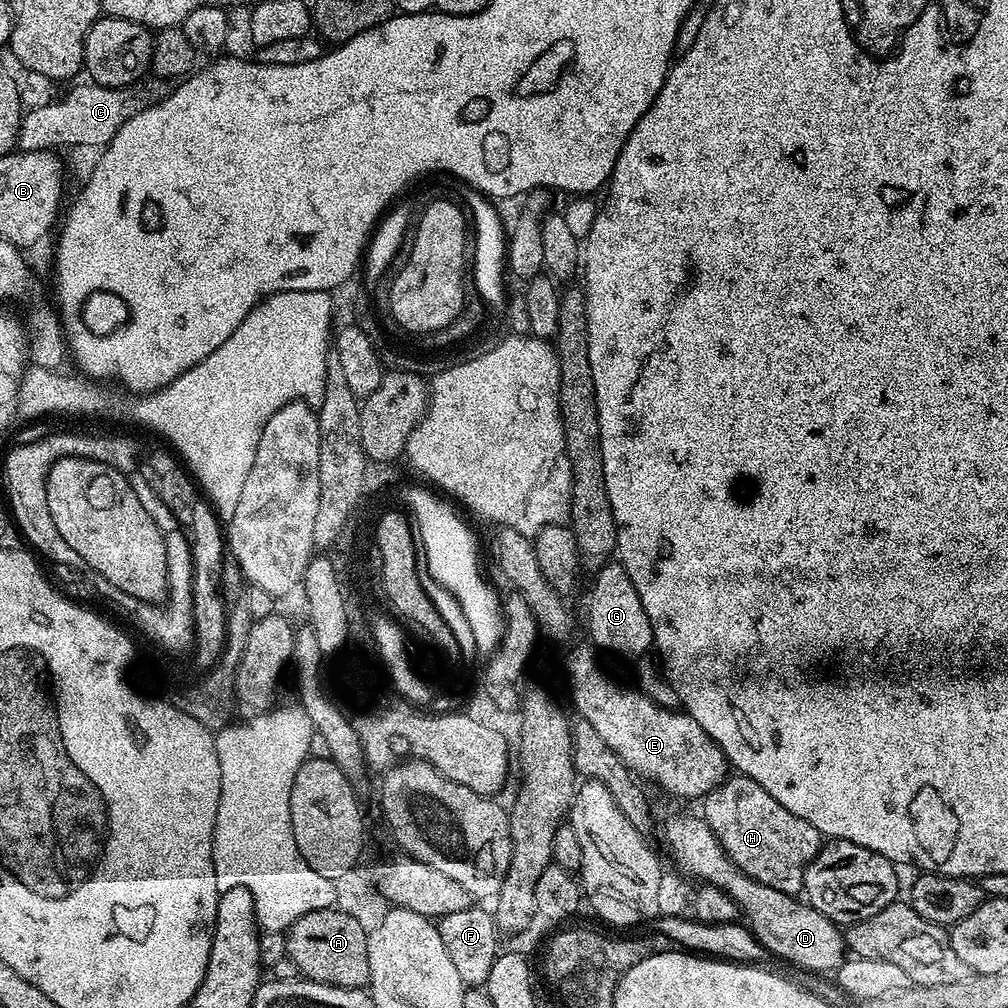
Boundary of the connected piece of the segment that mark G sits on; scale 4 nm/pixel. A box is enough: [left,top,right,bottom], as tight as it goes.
[588,562,653,657]

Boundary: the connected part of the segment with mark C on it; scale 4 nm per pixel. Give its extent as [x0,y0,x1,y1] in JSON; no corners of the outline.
[17,78,169,152]

